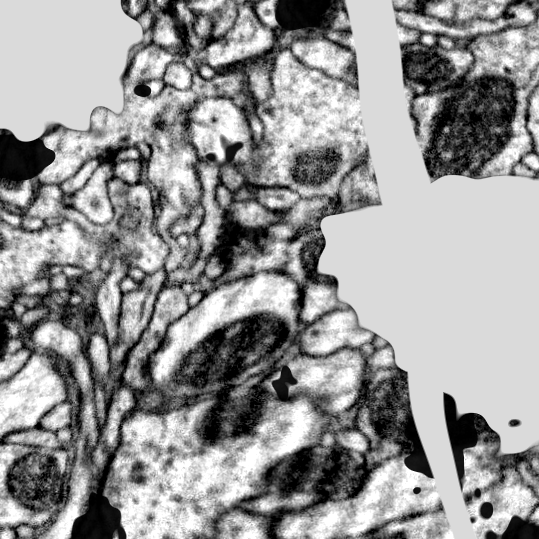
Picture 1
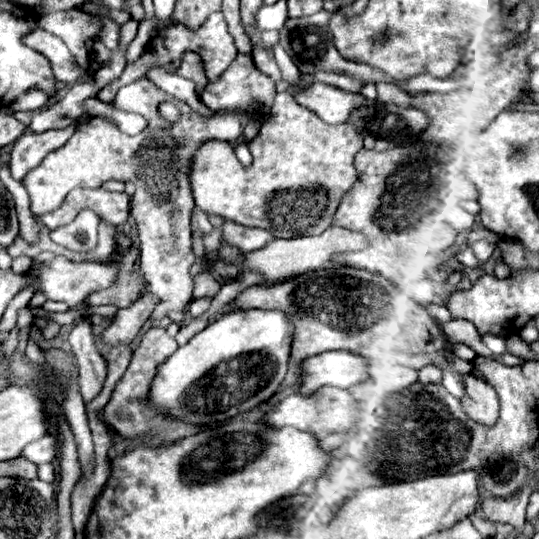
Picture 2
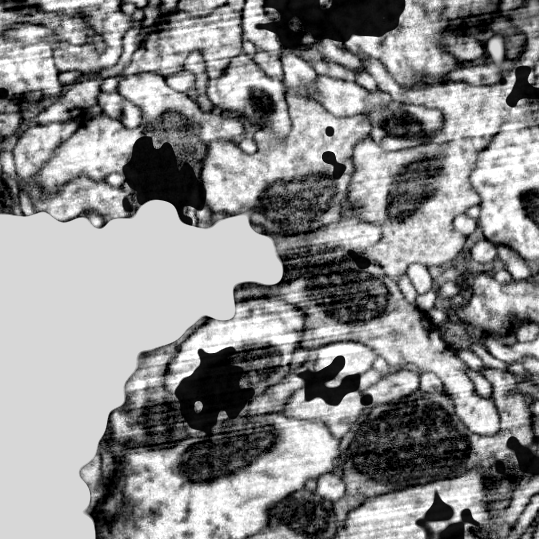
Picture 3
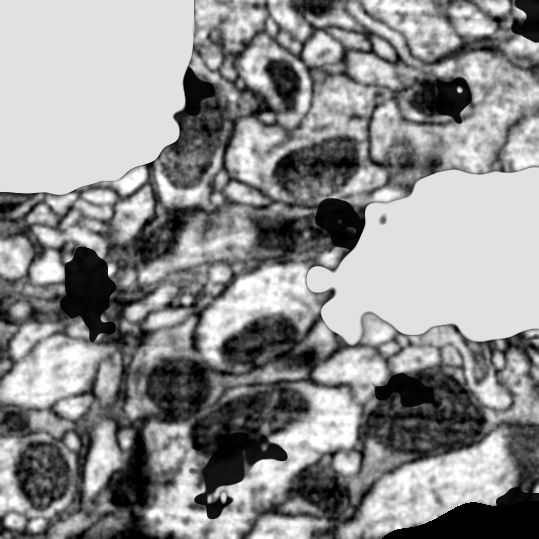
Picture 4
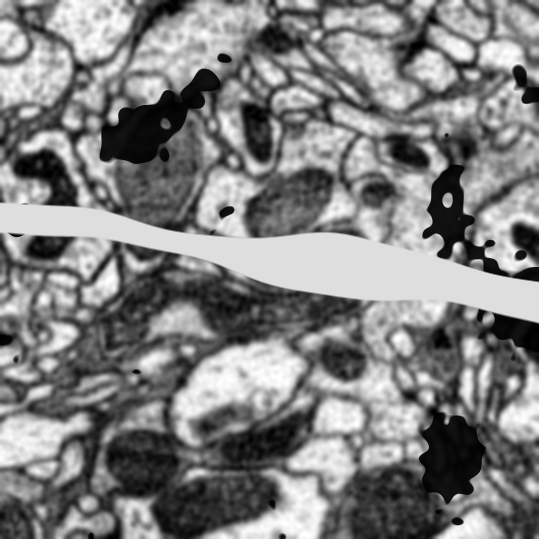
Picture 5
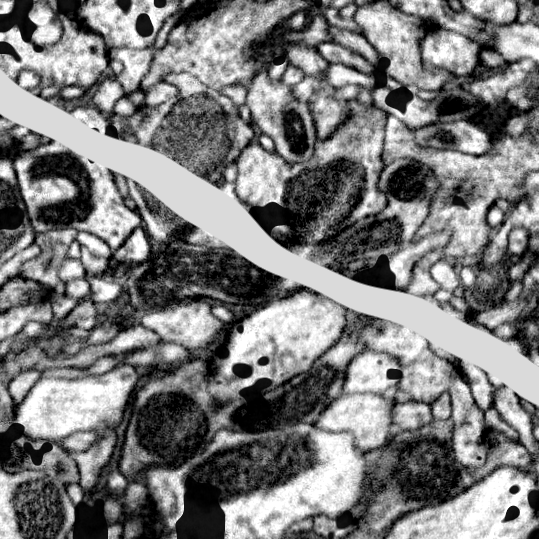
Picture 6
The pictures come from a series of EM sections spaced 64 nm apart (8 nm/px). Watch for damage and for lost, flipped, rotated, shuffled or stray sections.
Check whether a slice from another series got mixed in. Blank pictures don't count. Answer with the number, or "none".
none

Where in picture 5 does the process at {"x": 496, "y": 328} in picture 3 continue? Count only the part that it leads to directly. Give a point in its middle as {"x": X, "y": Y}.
{"x": 474, "y": 348}

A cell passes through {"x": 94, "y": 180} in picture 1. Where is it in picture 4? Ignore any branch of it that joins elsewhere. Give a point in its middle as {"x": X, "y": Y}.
{"x": 97, "y": 196}

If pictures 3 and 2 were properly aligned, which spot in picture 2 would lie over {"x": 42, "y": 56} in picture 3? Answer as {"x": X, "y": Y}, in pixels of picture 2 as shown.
{"x": 40, "y": 62}

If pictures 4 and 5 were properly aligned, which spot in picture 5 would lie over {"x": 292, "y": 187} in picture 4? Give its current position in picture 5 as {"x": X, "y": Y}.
{"x": 261, "y": 227}

